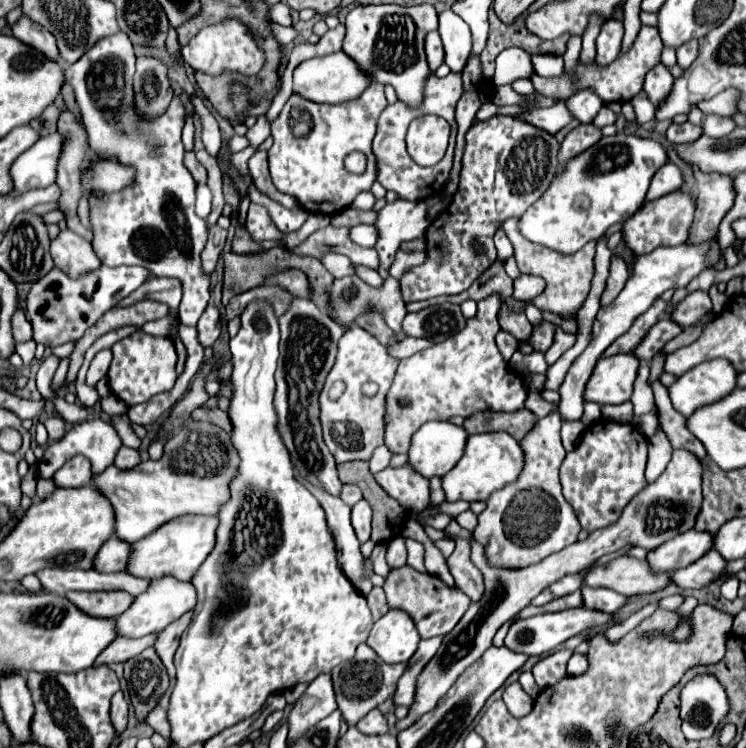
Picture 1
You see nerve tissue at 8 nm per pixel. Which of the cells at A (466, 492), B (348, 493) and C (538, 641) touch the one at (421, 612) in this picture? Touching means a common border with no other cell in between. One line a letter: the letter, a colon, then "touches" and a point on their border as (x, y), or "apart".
A: apart
B: apart
C: apart

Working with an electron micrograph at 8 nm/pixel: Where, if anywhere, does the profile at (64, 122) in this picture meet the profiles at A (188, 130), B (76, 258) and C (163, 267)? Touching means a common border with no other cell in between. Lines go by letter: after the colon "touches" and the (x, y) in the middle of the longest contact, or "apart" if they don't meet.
A: apart
B: touches (79, 235)
C: touches (87, 136)

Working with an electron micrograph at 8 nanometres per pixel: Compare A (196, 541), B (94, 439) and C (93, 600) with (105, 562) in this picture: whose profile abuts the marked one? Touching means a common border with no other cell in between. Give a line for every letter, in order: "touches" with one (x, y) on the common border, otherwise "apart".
A: touches (127, 556)
B: apart
C: apart

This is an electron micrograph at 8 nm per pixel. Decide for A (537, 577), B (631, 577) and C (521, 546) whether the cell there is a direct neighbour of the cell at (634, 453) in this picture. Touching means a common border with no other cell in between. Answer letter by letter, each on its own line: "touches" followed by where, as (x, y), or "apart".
A: touches (622, 512)
B: apart
C: touches (564, 496)

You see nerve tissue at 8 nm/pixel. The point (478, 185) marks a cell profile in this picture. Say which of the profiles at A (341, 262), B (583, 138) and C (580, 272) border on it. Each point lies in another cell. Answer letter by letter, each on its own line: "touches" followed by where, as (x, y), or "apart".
A: apart
B: touches (557, 156)
C: touches (507, 219)

